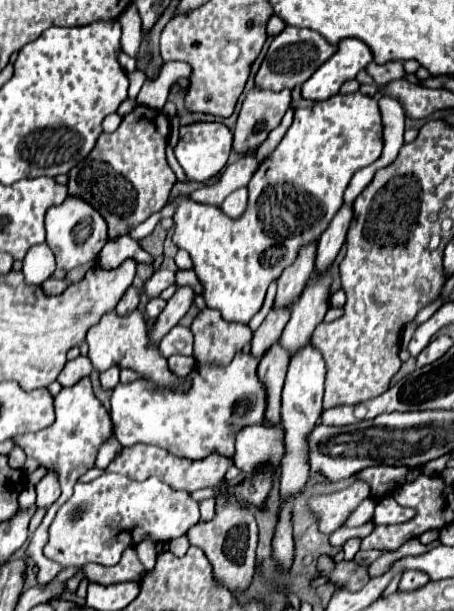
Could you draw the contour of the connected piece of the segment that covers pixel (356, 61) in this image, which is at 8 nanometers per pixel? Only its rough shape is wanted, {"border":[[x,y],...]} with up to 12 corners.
{"border":[[356,38],[306,80],[302,98],[324,102],[370,62]]}

